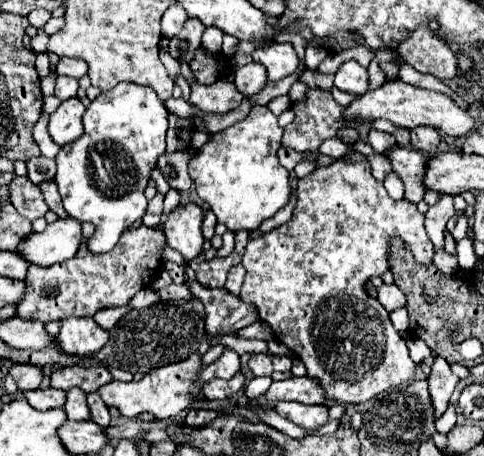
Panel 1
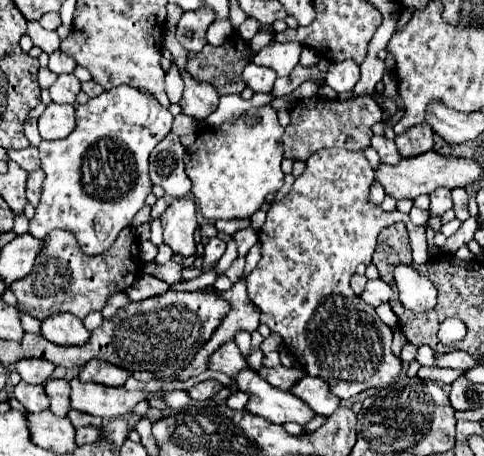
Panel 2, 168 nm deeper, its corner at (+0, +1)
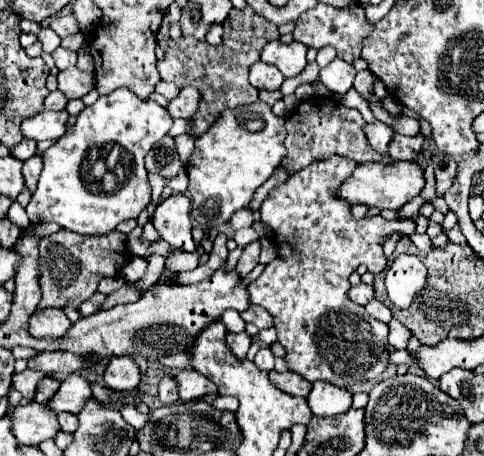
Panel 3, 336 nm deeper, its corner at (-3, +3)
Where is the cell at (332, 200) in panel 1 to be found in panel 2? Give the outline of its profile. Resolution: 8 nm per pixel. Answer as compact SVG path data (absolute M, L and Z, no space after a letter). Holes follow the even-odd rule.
M321 149L313 153L307 159L303 175L295 179L291 191L283 199L269 205L265 225L259 231L263 257L247 277L247 297L261 309L261 323L265 323L273 333L279 333L287 351L293 353L307 375L327 381L331 393L339 399L355 397L371 387L385 387L401 371L401 361L391 353L393 331L385 323L381 323L375 309L365 305L365 301L357 297L349 287L349 279L355 273L357 265L371 263L379 231L389 223L403 221L409 231L413 257L417 259L417 263L427 263L425 227L413 225L409 215L405 213L385 213L381 207L369 205L367 197L373 183L373 173L373 167L361 151Z

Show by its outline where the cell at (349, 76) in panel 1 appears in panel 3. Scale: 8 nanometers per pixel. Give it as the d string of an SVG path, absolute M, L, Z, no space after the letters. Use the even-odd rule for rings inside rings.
M334 59L332 63L328 63L324 69L320 69L320 81L322 85L338 95L344 95L356 77L356 69L352 63L346 63L342 59Z

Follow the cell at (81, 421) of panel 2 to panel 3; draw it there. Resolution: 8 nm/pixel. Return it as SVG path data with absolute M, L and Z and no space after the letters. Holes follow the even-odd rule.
M60 413L60 415L58 415L58 421L60 421L62 431L74 433L74 431L78 429L78 417L72 415L72 413Z

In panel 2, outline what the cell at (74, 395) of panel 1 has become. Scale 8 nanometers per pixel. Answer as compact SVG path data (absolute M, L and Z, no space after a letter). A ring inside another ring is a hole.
M51 379L45 383L45 393L49 395L49 409L59 415L65 417L69 411L69 383L65 379Z

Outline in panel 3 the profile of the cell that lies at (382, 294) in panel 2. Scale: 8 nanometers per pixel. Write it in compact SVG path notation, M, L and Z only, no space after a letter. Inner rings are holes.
M360 283L360 285L356 285L356 287L350 287L348 295L352 297L352 301L356 301L356 303L360 303L360 305L366 305L368 301L374 299L374 287Z

